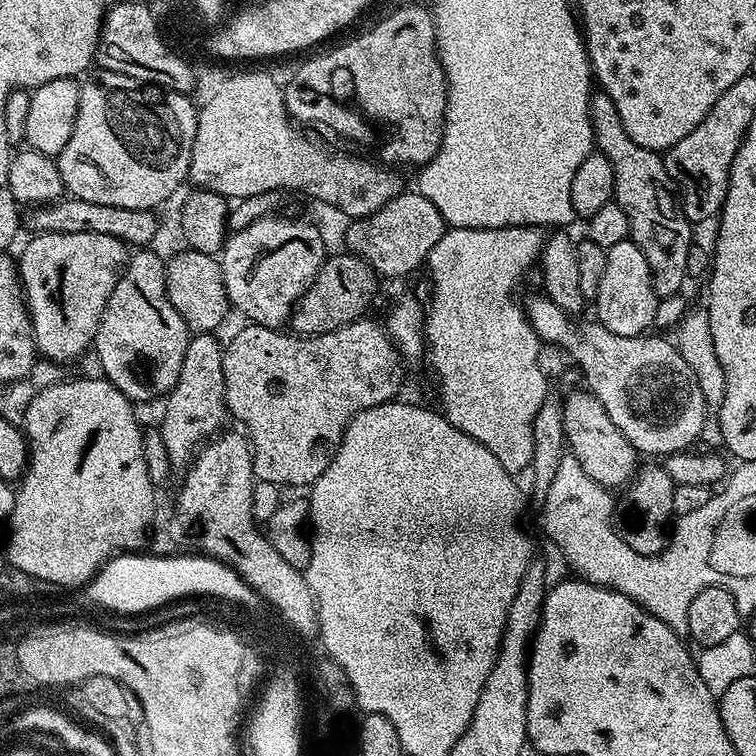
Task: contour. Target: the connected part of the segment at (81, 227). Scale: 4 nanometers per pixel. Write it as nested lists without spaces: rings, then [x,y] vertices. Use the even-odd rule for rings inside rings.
[[[61,198],[55,200],[53,204],[37,204],[29,207],[26,212],[26,224],[33,229],[33,233],[41,232],[57,232],[58,234],[110,234],[114,238],[118,238],[126,246],[148,246],[152,239],[156,236],[156,215],[152,210],[139,208],[138,210],[130,210],[122,206],[98,206],[98,202],[86,202],[85,200],[77,200],[75,198]]]

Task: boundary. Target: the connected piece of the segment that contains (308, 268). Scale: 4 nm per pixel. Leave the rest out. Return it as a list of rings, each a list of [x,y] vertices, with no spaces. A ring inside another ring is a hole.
[[[266,215],[246,226],[246,230],[232,232],[224,241],[218,259],[229,305],[235,311],[237,308],[245,316],[243,318],[245,321],[279,329],[289,323],[297,302],[314,282],[318,270],[326,259],[326,251],[324,252],[324,240],[314,225],[307,224],[304,220],[283,220],[276,215]]]

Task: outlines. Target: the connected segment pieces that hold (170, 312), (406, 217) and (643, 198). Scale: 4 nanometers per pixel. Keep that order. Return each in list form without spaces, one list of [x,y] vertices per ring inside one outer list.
[[[136,250],[129,255],[94,341],[94,353],[104,371],[101,373],[133,402],[167,397],[178,382],[190,339],[186,322],[166,294],[165,257],[148,251],[152,250]]]
[[[419,190],[401,191],[386,206],[382,206],[374,214],[351,221],[348,228],[347,251],[354,256],[361,256],[374,269],[377,277],[408,276],[416,267],[423,265],[428,259],[430,250],[442,238],[446,225],[442,214],[438,214],[438,206],[430,202]]]
[[[602,90],[592,93],[590,118],[595,147],[606,154],[614,166],[614,203],[622,206],[626,218],[630,218],[630,238],[638,250],[646,254],[656,295],[677,295],[688,280],[686,254],[690,254],[694,243],[694,228],[685,218],[681,201],[668,179],[663,155],[638,146],[638,142],[626,134],[614,102]]]

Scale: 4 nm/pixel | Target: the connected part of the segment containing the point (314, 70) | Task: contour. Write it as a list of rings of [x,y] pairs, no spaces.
[[[408,4],[405,8],[396,8],[385,20],[377,22],[373,28],[365,30],[361,36],[356,36],[353,40],[348,40],[345,44],[340,44],[337,48],[332,48],[329,52],[317,51],[317,56],[309,55],[304,65],[289,78],[288,84],[283,85],[284,104],[289,110],[294,110],[297,117],[309,116],[312,120],[320,120],[324,128],[329,128],[332,132],[341,132],[348,136],[351,132],[356,132],[356,140],[360,144],[380,144],[379,159],[388,166],[400,166],[396,164],[409,164],[413,170],[419,169],[425,164],[429,164],[438,154],[442,134],[444,133],[444,115],[446,114],[446,102],[448,101],[448,83],[444,80],[444,71],[440,65],[440,55],[436,52],[436,27],[432,21],[432,13],[427,7],[419,8],[416,4]]]

